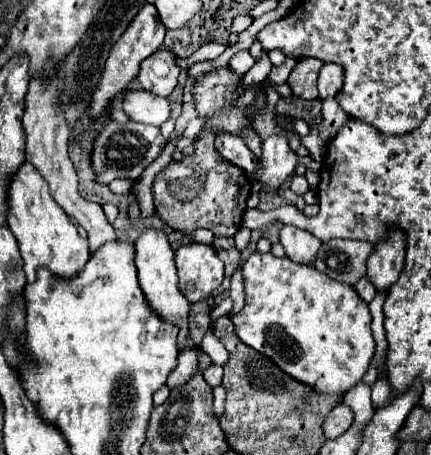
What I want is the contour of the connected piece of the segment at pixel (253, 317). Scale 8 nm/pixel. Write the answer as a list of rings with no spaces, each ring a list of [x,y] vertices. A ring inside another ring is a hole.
[[[255,252],[243,264],[245,278],[245,306],[233,314],[237,336],[251,348],[269,356],[285,374],[297,382],[311,386],[319,394],[345,394],[351,386],[361,382],[365,370],[375,354],[375,340],[371,334],[369,306],[357,296],[353,286],[331,280],[313,266],[301,266],[289,258],[278,258],[271,252]]]

